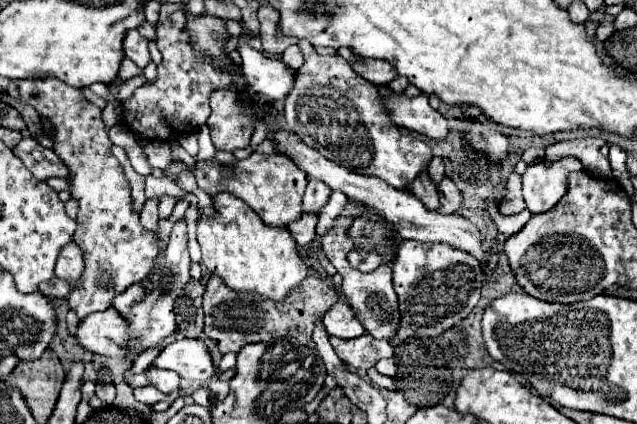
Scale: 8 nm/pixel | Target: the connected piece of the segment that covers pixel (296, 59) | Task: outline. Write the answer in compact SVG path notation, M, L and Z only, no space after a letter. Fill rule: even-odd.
M290 46L290 48L282 54L282 62L286 64L288 70L298 70L298 68L302 66L302 62L304 62L304 56L302 56L302 52L300 52L298 46Z

